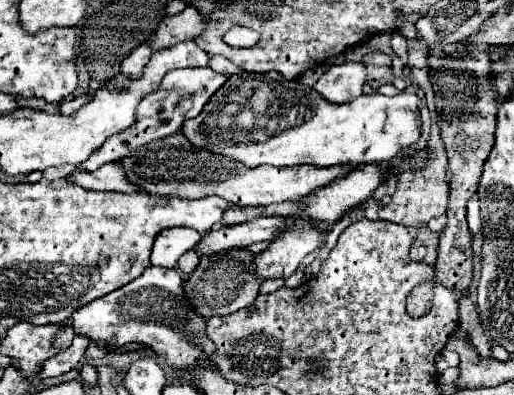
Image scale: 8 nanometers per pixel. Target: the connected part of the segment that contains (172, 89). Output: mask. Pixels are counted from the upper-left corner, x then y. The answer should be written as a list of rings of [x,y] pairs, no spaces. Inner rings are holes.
[[[200,67],[200,69],[172,69],[170,73],[164,75],[162,85],[154,93],[150,93],[148,97],[144,97],[140,101],[136,123],[130,129],[126,129],[126,131],[108,137],[106,143],[96,153],[92,153],[86,163],[82,163],[82,167],[86,171],[94,171],[94,169],[102,167],[104,163],[124,159],[126,155],[138,151],[138,147],[148,145],[150,141],[156,141],[160,137],[168,137],[172,133],[178,133],[180,127],[182,127],[182,123],[186,119],[190,119],[190,117],[196,117],[202,111],[202,107],[206,105],[206,101],[216,93],[216,89],[226,79],[228,79],[226,73],[216,73],[210,67]]]

